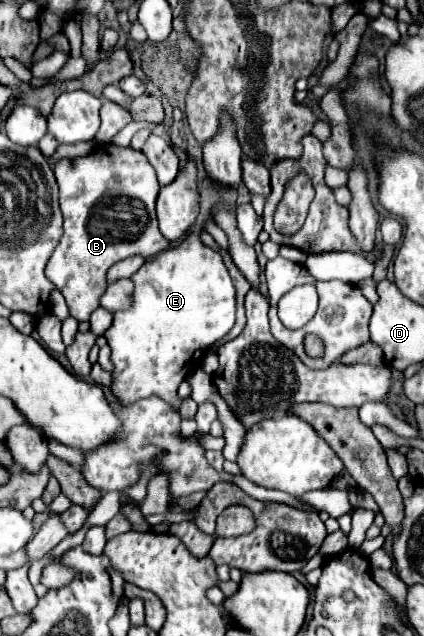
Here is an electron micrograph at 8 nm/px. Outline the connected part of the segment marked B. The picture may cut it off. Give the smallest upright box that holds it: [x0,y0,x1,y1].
[46,144,170,320]

